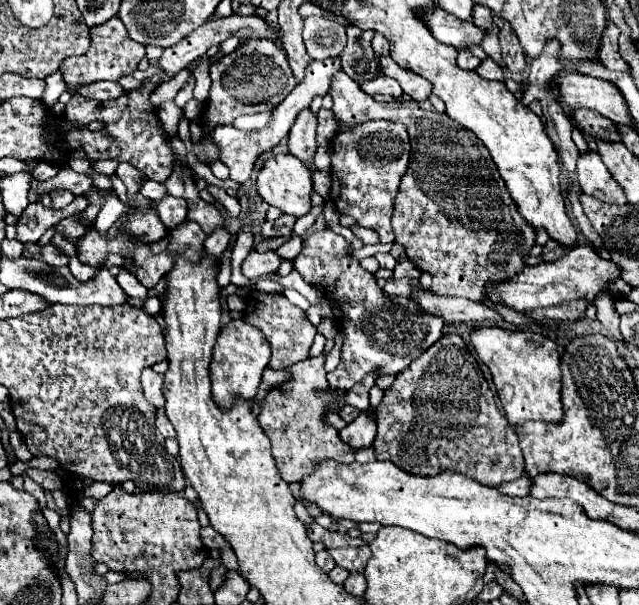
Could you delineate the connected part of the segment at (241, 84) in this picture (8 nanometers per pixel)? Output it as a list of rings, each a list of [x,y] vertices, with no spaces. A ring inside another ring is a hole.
[[[253,39],[245,45],[239,45],[233,53],[225,55],[217,63],[211,65],[211,91],[205,107],[201,109],[201,119],[199,125],[203,127],[203,137],[197,145],[193,145],[195,157],[209,165],[211,161],[219,159],[219,147],[213,143],[213,129],[231,123],[239,115],[253,115],[261,111],[271,111],[275,109],[297,85],[289,63],[285,59],[285,53],[279,51],[273,41],[267,39]]]

